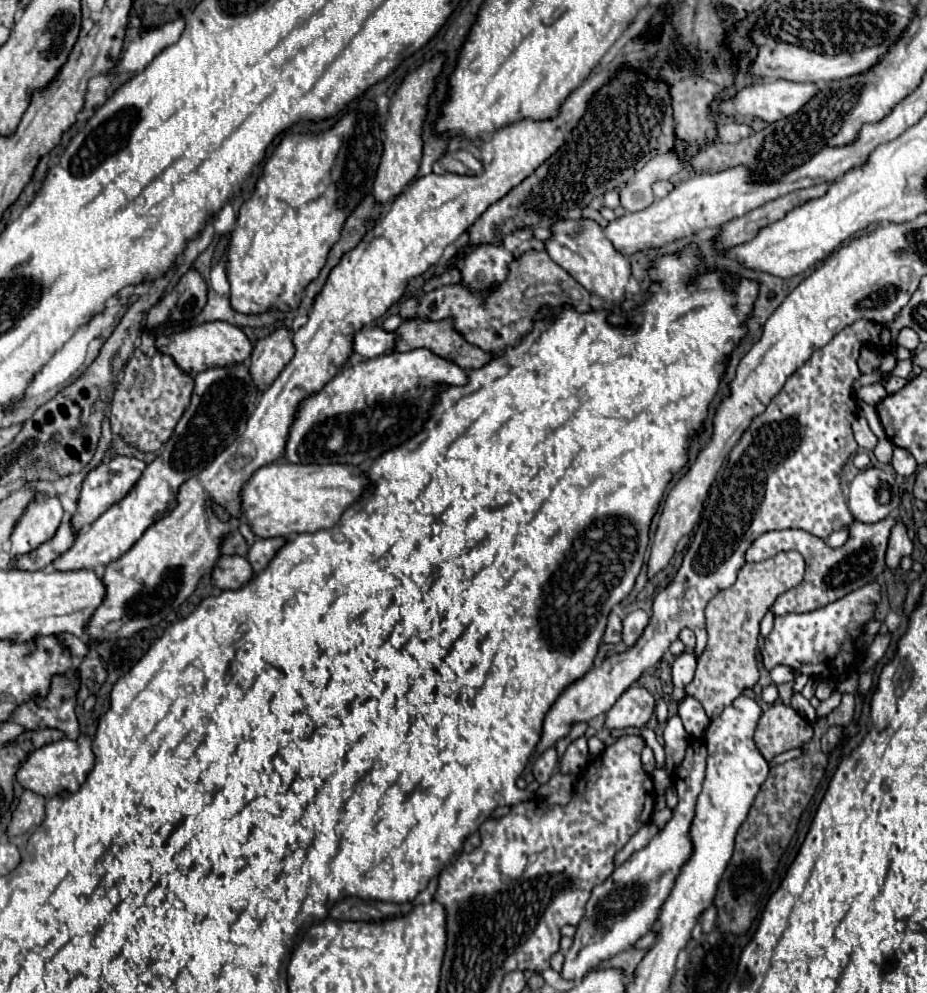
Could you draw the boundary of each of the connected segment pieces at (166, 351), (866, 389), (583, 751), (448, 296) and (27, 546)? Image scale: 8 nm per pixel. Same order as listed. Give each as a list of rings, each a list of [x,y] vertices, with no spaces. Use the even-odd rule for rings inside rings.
[[[213,321],[213,323],[193,325],[193,327],[171,333],[169,343],[157,345],[157,351],[161,355],[169,355],[177,363],[177,367],[181,371],[185,371],[187,375],[195,375],[195,373],[201,373],[215,365],[243,363],[251,355],[253,347],[251,347],[251,341],[245,337],[245,333],[239,327],[229,325],[225,321]]]
[[[863,385],[863,387],[859,387],[859,391],[857,391],[857,399],[861,399],[861,401],[865,401],[865,403],[869,403],[869,405],[879,405],[883,399],[887,397],[887,393],[885,393],[885,389],[881,387],[881,385]]]
[[[587,737],[575,739],[567,747],[567,751],[561,759],[561,773],[581,773],[587,767],[587,757],[589,757]]]
[[[527,251],[519,259],[513,259],[509,265],[509,275],[505,281],[485,289],[471,291],[469,285],[453,283],[433,289],[429,293],[415,293],[399,303],[397,315],[401,319],[429,319],[443,321],[447,317],[453,319],[455,331],[471,345],[481,347],[483,351],[499,351],[507,345],[515,345],[523,335],[527,335],[533,327],[533,321],[539,317],[555,315],[555,311],[563,305],[575,305],[577,311],[589,311],[589,293],[567,273],[563,271],[545,251]],[[571,289],[577,289],[579,299],[571,297]]]
[[[49,495],[43,503],[31,501],[11,533],[13,555],[23,555],[51,539],[63,519],[63,505],[59,497]]]

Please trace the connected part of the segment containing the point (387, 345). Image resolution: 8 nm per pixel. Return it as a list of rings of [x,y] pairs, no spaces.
[[[379,327],[375,329],[361,329],[353,335],[353,351],[359,353],[365,359],[373,359],[377,355],[383,355],[393,349],[395,335],[385,333]]]

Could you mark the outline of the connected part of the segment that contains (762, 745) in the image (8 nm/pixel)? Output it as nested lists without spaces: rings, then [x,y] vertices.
[[[775,703],[759,719],[755,743],[761,755],[771,761],[775,755],[801,747],[811,739],[811,733],[813,727],[795,709]]]

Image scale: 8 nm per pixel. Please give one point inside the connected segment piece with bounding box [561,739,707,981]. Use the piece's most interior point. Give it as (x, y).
(620, 911)

